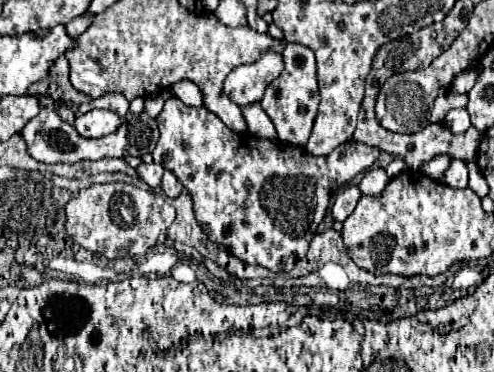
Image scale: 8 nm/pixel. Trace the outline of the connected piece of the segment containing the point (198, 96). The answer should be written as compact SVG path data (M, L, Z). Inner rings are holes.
M178 81L178 83L170 85L168 91L174 97L178 97L184 105L202 107L202 93L200 93L200 89L196 89L196 85L192 85L192 81Z

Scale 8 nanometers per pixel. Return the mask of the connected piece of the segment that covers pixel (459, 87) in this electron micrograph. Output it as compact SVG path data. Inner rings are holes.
M470 69L468 73L460 73L456 77L456 81L452 81L452 89L450 91L452 93L468 93L474 87L476 77L478 77L478 73L474 69Z

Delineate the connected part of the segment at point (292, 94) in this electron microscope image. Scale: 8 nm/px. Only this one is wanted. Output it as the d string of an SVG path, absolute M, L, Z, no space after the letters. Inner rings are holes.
M288 43L284 49L284 63L286 63L284 71L280 73L278 79L274 79L266 87L266 93L260 105L266 111L266 115L272 119L278 131L278 139L282 143L304 147L310 137L310 129L312 129L314 117L318 113L318 103L320 103L318 83L316 83L316 59L308 47L300 43Z

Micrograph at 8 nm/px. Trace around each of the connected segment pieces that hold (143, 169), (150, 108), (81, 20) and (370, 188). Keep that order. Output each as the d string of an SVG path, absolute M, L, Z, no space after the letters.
M140 163L140 167L136 169L138 175L152 187L152 189L158 189L160 187L160 181L162 181L162 173L164 173L164 167L158 165L158 163Z
M154 93L154 95L150 95L150 97L146 97L146 113L150 115L150 117L156 117L160 111L162 111L162 107L164 107L164 97L162 97L162 93Z
M80 15L80 17L72 19L72 21L66 25L66 33L68 33L70 37L78 37L78 35L82 35L82 33L88 29L90 23L92 23L92 17L90 17L90 15Z
M376 167L376 169L370 169L366 175L364 175L364 179L360 181L360 191L362 191L362 195L380 195L382 191L384 191L384 187L388 185L388 175L386 175L386 171L384 169L380 169L380 167Z

